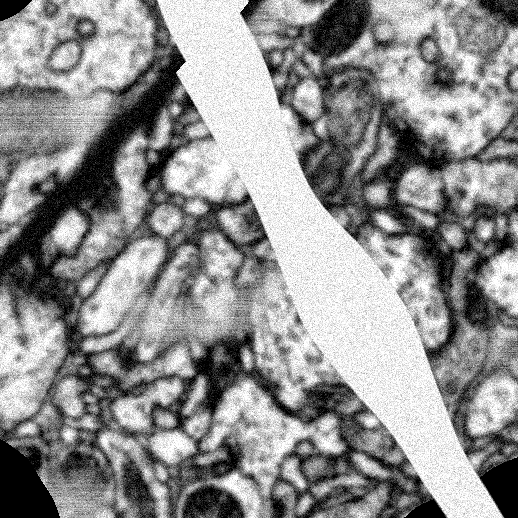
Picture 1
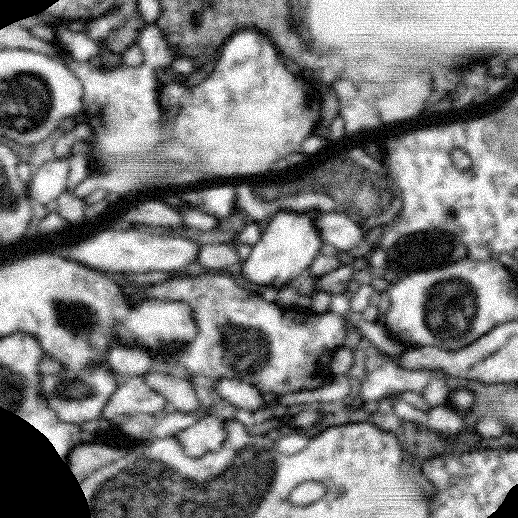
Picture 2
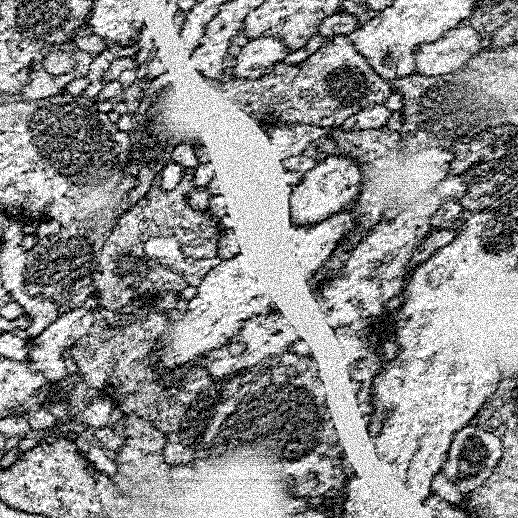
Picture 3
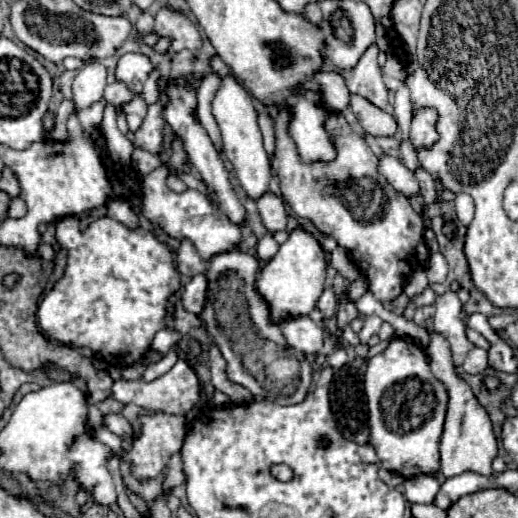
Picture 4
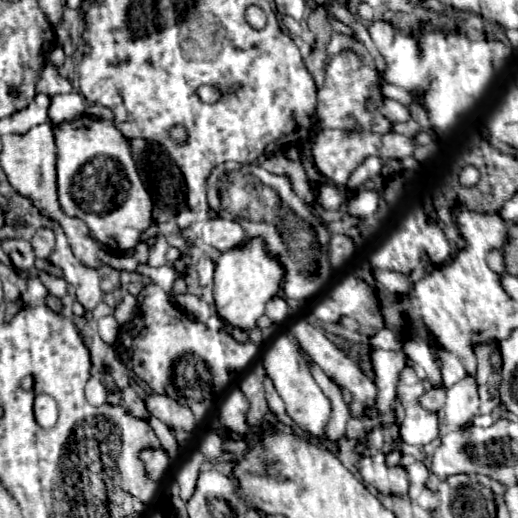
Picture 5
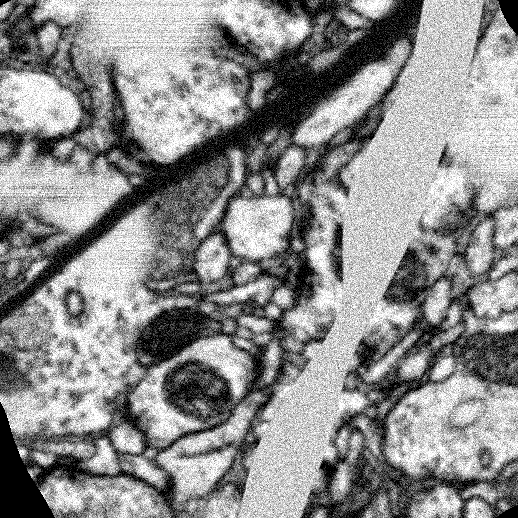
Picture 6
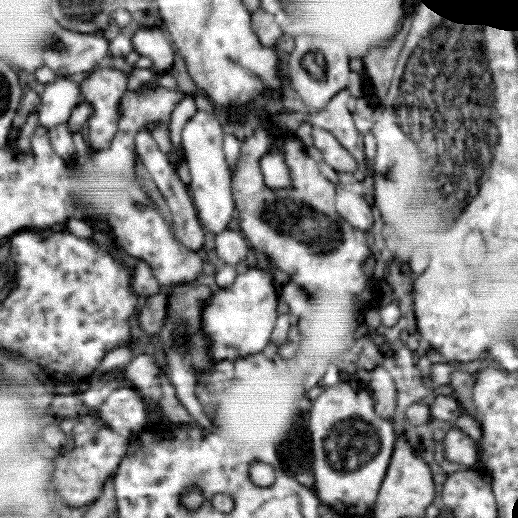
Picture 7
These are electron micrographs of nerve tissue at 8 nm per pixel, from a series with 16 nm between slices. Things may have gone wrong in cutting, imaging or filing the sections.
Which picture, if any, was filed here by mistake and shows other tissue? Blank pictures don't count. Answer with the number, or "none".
3

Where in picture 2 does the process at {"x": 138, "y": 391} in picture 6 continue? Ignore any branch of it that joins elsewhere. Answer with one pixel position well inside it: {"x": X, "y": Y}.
{"x": 450, "y": 307}

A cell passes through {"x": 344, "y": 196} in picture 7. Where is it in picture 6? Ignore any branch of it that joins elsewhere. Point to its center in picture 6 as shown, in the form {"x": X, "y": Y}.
{"x": 435, "y": 311}

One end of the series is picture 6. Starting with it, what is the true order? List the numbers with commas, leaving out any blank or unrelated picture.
6, 2, 4, 5, 1, 7

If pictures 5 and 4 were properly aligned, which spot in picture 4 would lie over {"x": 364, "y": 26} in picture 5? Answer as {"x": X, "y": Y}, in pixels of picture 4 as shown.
{"x": 117, "y": 503}

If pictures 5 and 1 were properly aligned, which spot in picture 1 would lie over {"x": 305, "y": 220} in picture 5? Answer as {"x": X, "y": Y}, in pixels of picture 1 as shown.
{"x": 344, "y": 178}

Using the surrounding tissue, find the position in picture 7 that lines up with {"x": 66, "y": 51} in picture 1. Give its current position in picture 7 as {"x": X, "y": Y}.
{"x": 477, "y": 252}

